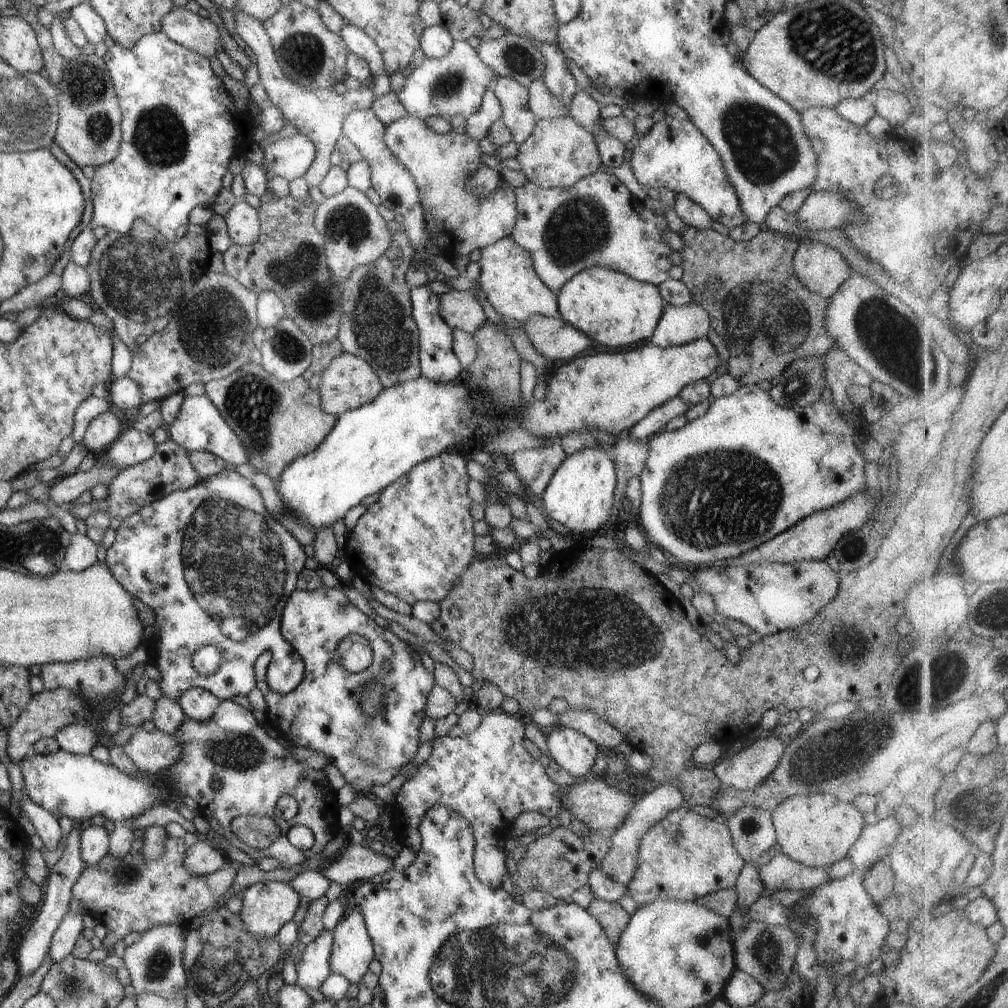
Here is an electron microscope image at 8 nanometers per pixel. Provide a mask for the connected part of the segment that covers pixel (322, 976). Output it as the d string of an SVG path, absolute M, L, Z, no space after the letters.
M324 930L311 944L302 948L296 964L296 985L304 991L318 991L331 974L329 964L333 948L333 932Z

